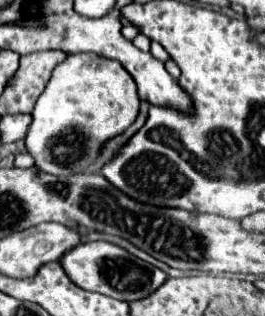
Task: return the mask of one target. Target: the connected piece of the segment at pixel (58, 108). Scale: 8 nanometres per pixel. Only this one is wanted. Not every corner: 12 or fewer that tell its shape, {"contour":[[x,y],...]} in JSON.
{"contour":[[72,54],[36,100],[26,150],[42,172],[88,172],[134,124],[136,82]]}

